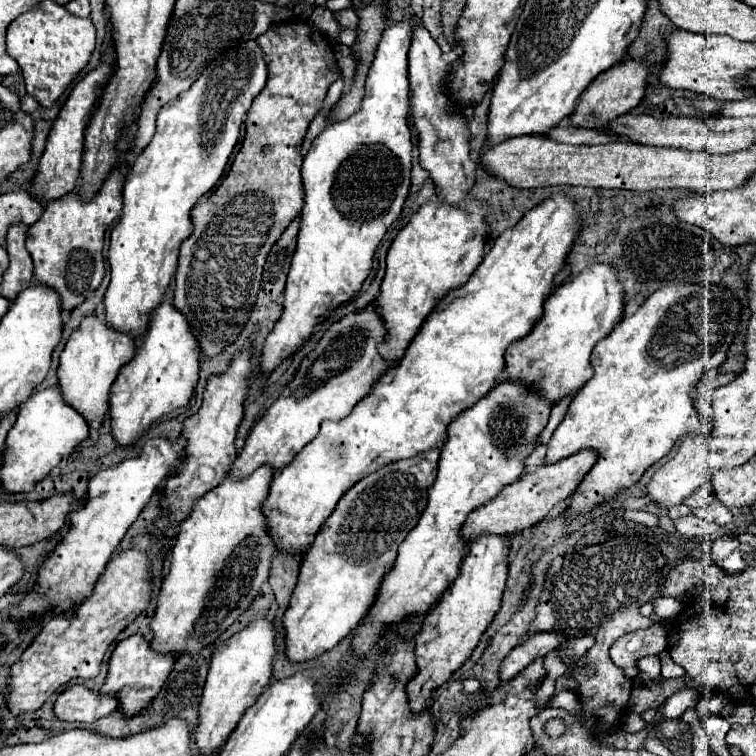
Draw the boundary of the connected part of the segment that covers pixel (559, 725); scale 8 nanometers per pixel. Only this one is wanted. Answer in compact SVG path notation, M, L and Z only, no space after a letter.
M550 719L550 721L544 725L544 731L546 731L548 737L556 739L556 737L560 737L562 733L566 733L566 723L564 723L564 719Z

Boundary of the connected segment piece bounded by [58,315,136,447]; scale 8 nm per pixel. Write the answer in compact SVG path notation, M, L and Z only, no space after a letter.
M86 315L80 323L80 327L70 335L62 355L60 355L60 367L58 367L58 381L64 395L64 401L72 405L76 411L80 411L88 423L92 425L92 435L88 441L84 441L80 447L92 445L98 437L98 429L102 425L102 419L108 411L108 393L110 387L124 363L128 363L136 353L136 341L134 337L112 329L104 319L96 315Z

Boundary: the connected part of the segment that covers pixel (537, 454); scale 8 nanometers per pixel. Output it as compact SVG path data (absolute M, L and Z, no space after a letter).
M540 445L540 447L536 447L534 449L534 453L532 453L532 457L528 457L528 461L526 461L526 467L538 467L538 465L542 465L544 461L546 461L546 445Z

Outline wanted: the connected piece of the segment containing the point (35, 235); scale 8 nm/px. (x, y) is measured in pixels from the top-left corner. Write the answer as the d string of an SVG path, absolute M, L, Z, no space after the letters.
M138 121L124 123L122 135L116 143L120 163L110 171L102 187L96 191L94 199L84 199L78 191L72 191L60 199L48 201L42 217L28 227L26 249L34 259L34 281L56 289L62 299L62 309L66 311L72 311L78 303L86 299L88 291L98 289L98 285L102 283L104 233L106 233L106 227L122 213L122 187L130 169L128 167L130 159L126 157L132 155L136 127L138 127Z

